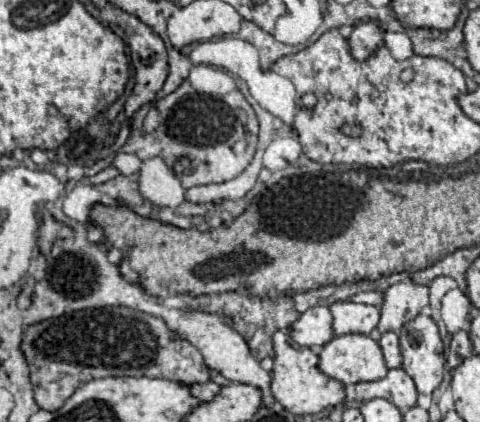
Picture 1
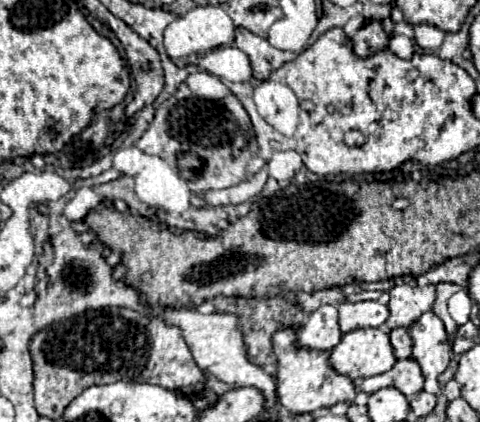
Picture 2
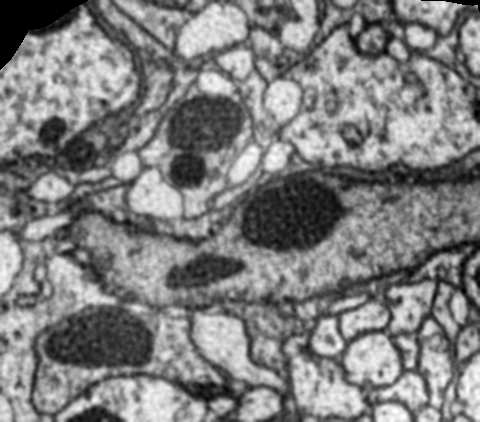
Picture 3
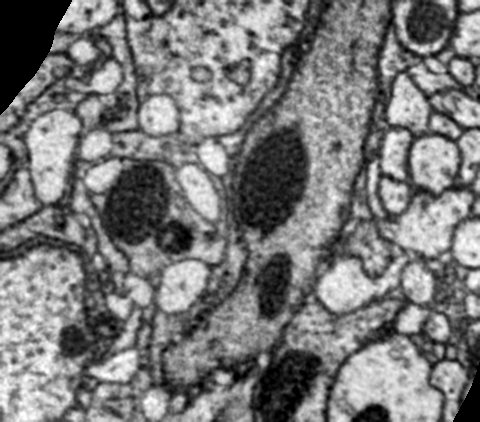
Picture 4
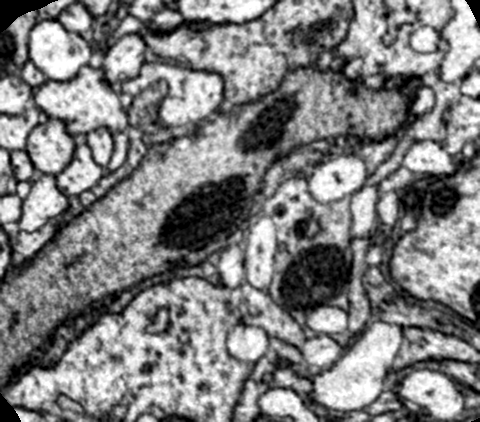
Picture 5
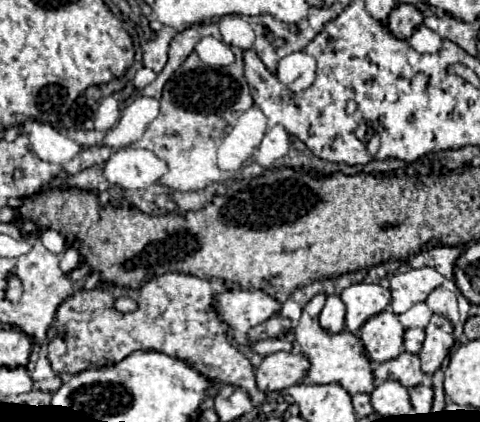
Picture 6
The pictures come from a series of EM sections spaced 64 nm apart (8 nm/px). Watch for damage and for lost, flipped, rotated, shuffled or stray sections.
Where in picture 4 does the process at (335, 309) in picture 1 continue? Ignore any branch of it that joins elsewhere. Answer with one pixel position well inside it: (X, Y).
(395, 147)

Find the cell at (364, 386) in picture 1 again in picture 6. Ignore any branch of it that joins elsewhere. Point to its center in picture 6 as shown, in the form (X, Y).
(406, 370)

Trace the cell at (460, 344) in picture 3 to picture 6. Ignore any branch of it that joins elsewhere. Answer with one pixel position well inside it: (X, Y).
(476, 328)

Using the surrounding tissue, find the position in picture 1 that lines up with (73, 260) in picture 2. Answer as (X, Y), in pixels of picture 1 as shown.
(68, 263)

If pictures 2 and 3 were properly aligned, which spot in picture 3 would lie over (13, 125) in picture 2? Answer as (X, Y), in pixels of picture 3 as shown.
(16, 123)

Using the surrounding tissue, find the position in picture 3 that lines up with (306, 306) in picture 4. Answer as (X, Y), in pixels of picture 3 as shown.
(188, 313)

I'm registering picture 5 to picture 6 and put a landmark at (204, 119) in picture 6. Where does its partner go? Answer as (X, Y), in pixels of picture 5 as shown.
(302, 250)

